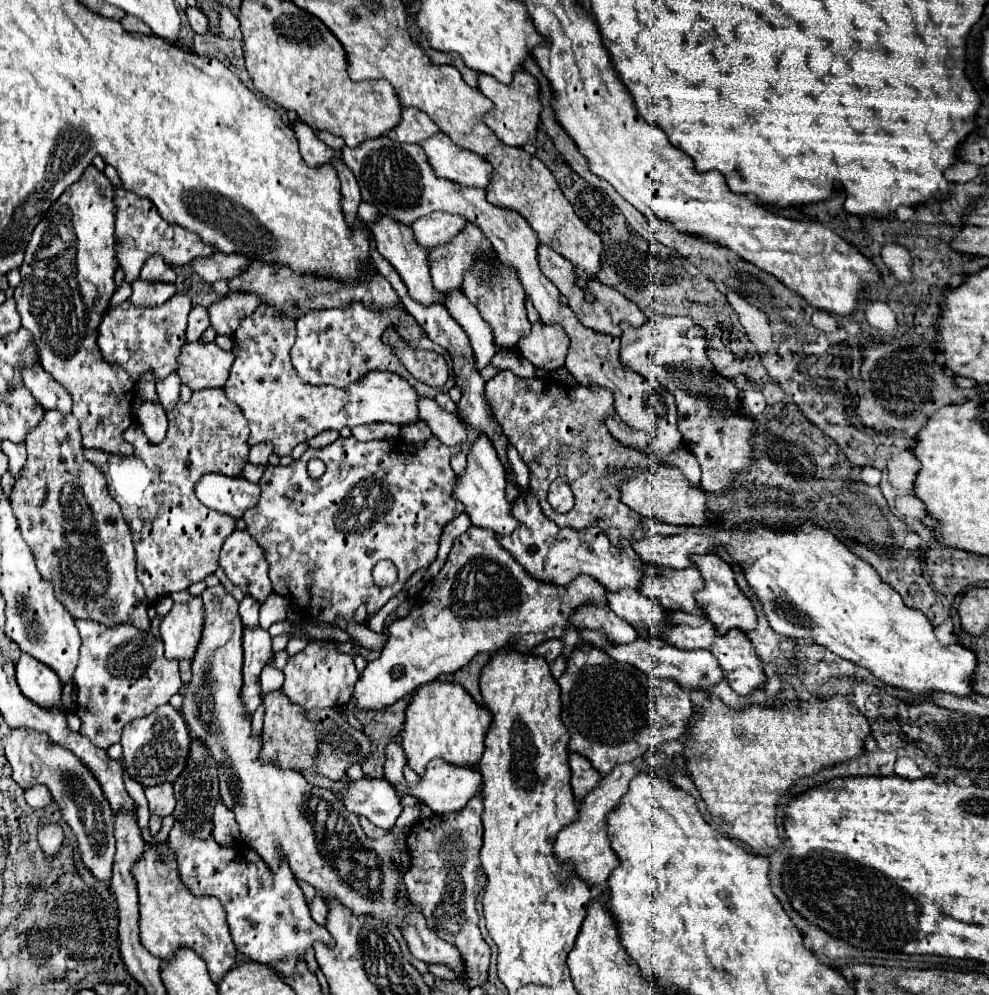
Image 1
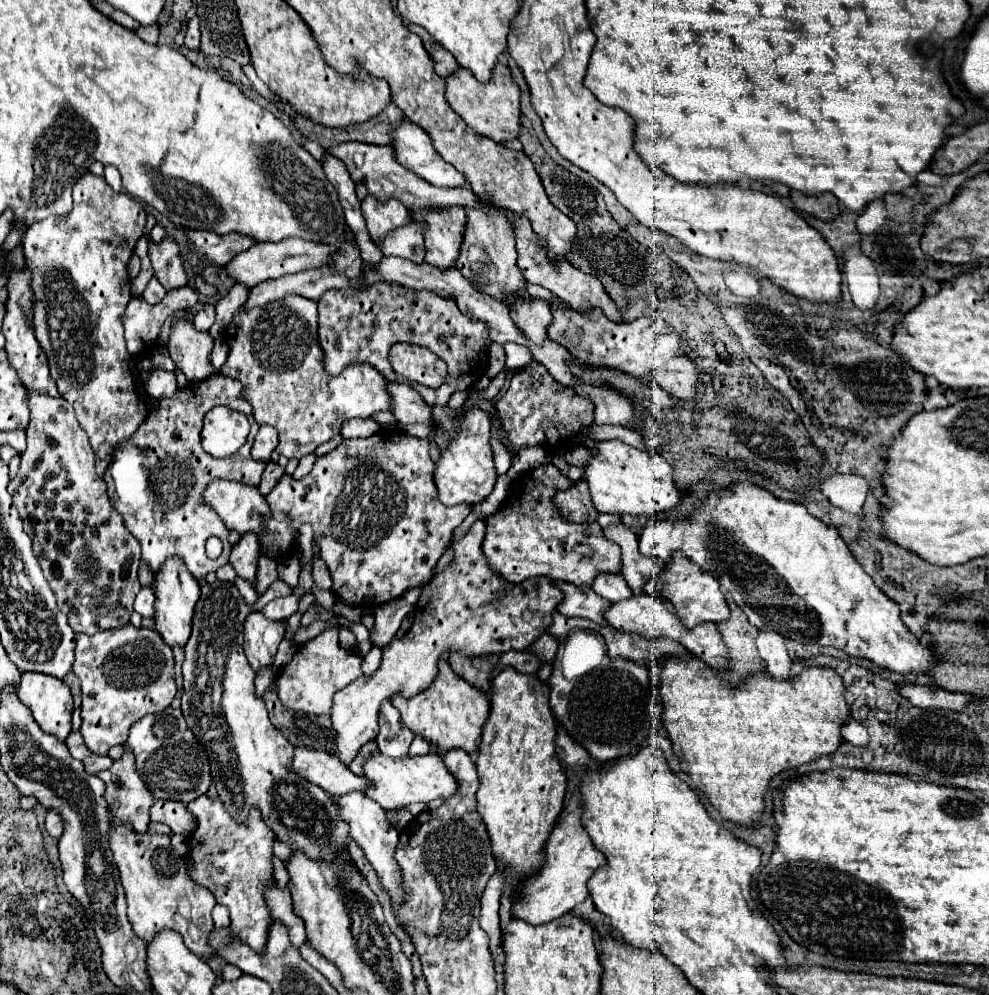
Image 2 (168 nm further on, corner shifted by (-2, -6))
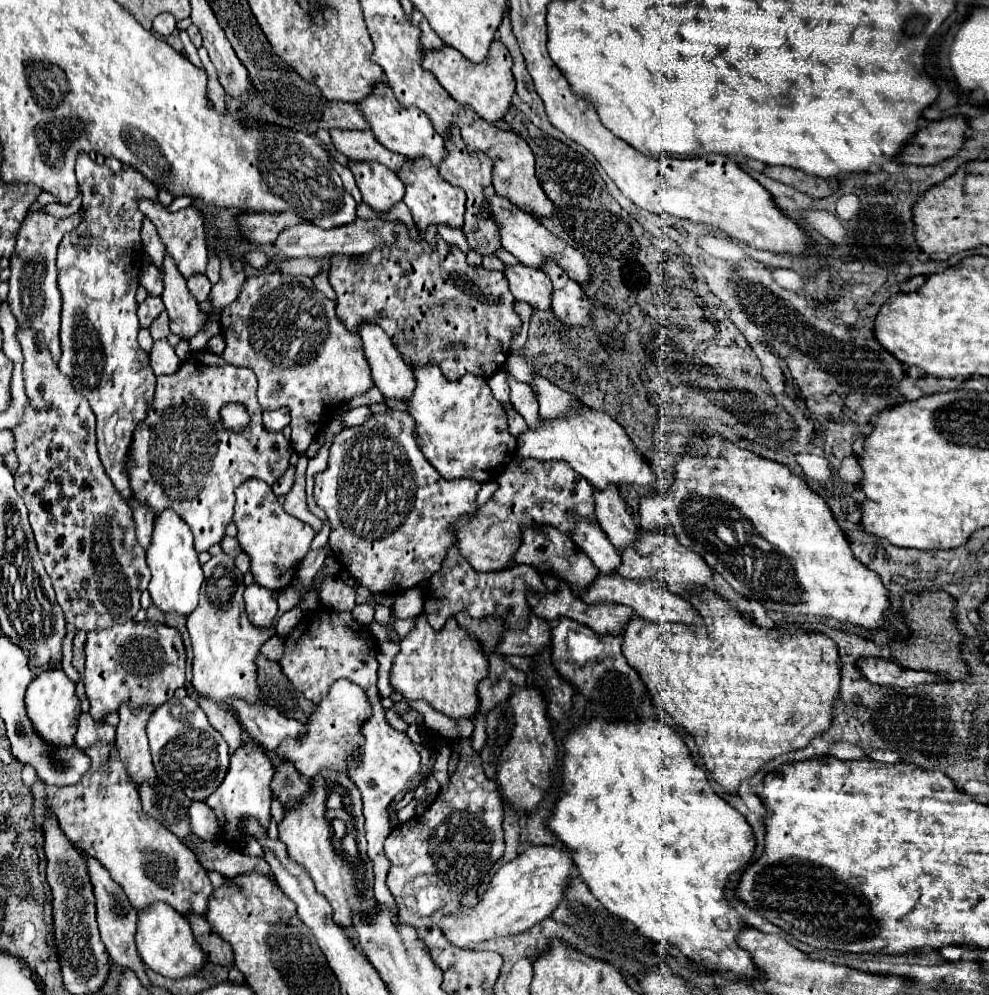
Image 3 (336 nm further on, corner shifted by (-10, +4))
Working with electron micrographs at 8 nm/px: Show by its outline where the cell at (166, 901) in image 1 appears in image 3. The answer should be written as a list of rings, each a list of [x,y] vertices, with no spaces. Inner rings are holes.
[[[96,741],[88,749],[84,749],[84,753],[92,757],[92,765],[82,777],[82,781],[78,785],[60,787],[50,801],[50,809],[56,813],[66,837],[82,851],[86,851],[90,857],[98,859],[102,867],[106,867],[112,873],[110,877],[124,889],[128,901],[138,911],[146,909],[156,901],[164,901],[182,915],[186,915],[188,911],[206,915],[208,897],[212,893],[212,883],[208,879],[208,873],[196,861],[196,855],[190,849],[186,849],[186,845],[178,841],[178,837],[174,837],[174,833],[158,825],[158,821],[150,819],[142,811],[138,787],[134,785],[134,781],[130,781],[130,775],[126,775],[126,763],[118,757],[118,749],[114,749],[114,745],[110,743]]]

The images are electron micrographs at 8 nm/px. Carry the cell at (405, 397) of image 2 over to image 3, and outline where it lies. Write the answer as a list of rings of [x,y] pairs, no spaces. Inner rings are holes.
[[[372,321],[362,323],[358,327],[358,333],[364,343],[364,355],[372,369],[374,385],[386,397],[394,397],[398,401],[408,399],[414,393],[416,381],[410,367],[394,347],[392,339],[380,325],[374,325]]]

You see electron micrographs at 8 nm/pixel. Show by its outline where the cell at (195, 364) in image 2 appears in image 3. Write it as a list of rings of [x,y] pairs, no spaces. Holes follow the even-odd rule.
[[[164,253],[162,261],[162,275],[164,275],[164,305],[170,315],[170,331],[180,333],[182,339],[194,337],[208,321],[206,315],[200,313],[196,299],[186,287],[186,279],[178,273],[174,259]]]

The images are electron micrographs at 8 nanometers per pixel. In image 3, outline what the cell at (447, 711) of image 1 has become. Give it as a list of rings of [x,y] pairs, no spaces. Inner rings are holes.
[[[420,613],[416,615],[414,629],[400,641],[400,651],[396,653],[390,671],[390,683],[406,699],[424,699],[436,711],[452,719],[470,719],[480,705],[476,685],[486,675],[488,657],[484,657],[482,645],[478,645],[478,641],[474,641],[466,629],[458,627],[454,617],[446,623],[446,627],[434,631],[426,621],[426,613]]]

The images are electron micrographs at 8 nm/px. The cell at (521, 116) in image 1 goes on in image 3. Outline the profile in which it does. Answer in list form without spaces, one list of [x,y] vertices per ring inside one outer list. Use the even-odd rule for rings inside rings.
[[[492,41],[490,53],[486,61],[472,63],[462,53],[458,53],[454,47],[440,47],[440,49],[424,49],[422,51],[422,67],[428,73],[434,73],[442,87],[448,89],[452,99],[456,99],[462,105],[472,107],[484,121],[500,121],[504,113],[510,107],[510,99],[514,95],[514,77],[512,77],[512,57],[508,49],[500,41]]]

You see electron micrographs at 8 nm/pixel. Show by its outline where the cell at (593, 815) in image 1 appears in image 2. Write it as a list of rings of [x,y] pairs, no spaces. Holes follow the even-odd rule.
[[[582,807],[568,813],[562,819],[562,823],[550,833],[550,841],[546,845],[546,865],[536,877],[530,877],[524,883],[520,897],[512,903],[512,909],[510,909],[514,917],[524,919],[532,925],[548,923],[552,919],[558,919],[566,911],[572,911],[574,905],[590,897],[588,879],[596,869],[606,865],[606,857],[594,847],[592,839],[582,827],[580,817],[582,817]]]

